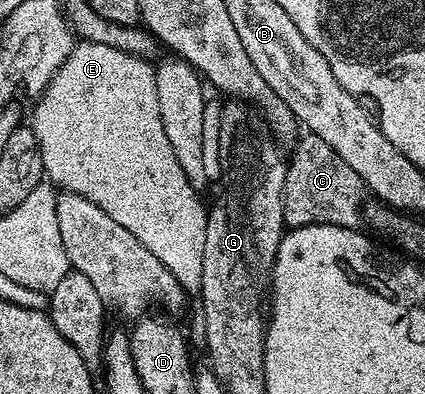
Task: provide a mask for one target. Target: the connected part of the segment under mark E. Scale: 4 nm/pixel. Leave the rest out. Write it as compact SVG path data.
M98 42L77 43L73 47L70 58L66 58L63 66L56 71L56 77L48 83L48 87L37 99L41 100L37 102L36 109L32 112L30 127L32 133L38 138L38 146L42 150L45 177L63 191L78 194L82 198L94 202L94 206L102 206L102 210L106 210L106 214L110 214L110 218L114 218L114 222L118 222L118 226L126 226L126 230L130 230L130 234L134 234L134 238L138 238L138 242L142 242L142 246L146 246L146 250L150 250L150 254L154 254L154 258L158 258L158 262L162 262L162 266L166 266L166 270L170 270L170 274L174 274L178 278L185 293L196 294L199 293L202 286L202 254L206 250L206 222L209 209L206 204L204 208L203 202L199 200L198 191L190 186L186 174L178 164L174 146L166 138L162 114L159 112L158 86L155 85L156 68L148 63L149 61L145 57L131 56L130 53L118 50L114 46L102 46Z

